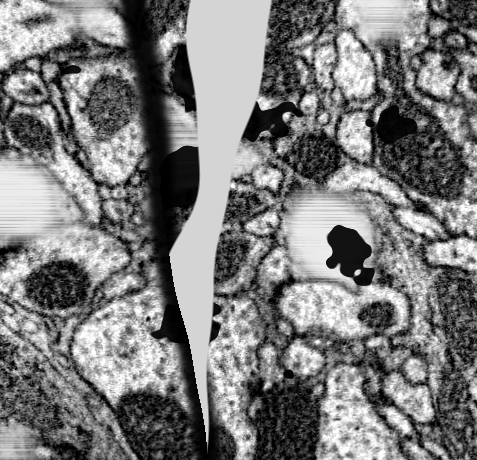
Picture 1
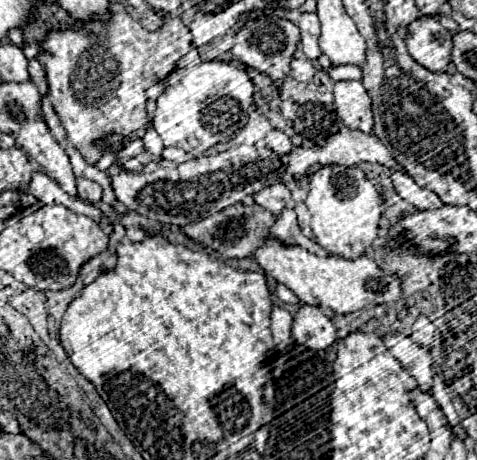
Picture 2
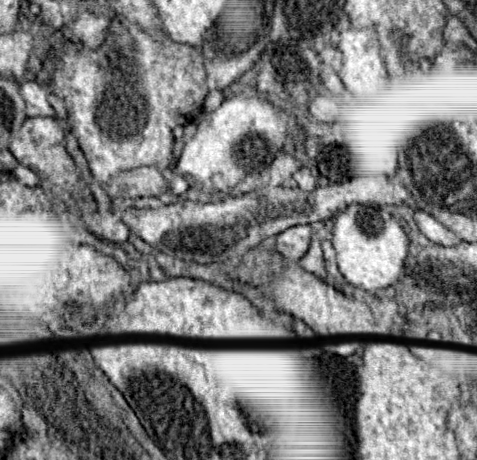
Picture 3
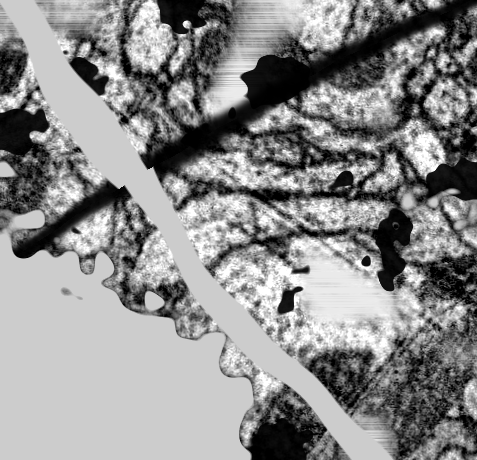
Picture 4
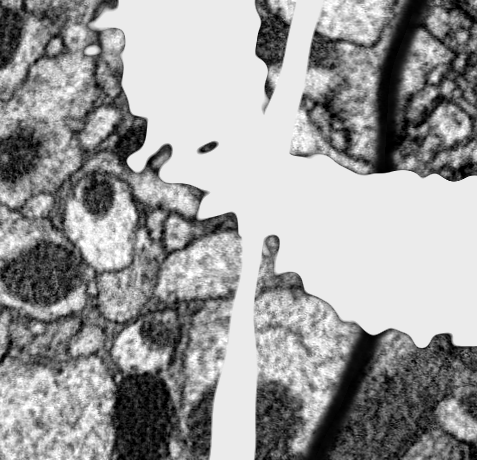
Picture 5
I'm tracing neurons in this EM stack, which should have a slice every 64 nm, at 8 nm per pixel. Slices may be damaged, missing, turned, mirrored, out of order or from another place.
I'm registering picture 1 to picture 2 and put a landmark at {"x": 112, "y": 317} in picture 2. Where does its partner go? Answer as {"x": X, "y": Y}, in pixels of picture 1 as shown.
{"x": 124, "y": 334}

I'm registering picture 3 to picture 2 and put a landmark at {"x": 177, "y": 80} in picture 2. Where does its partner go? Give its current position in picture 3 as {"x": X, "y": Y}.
{"x": 202, "y": 120}

